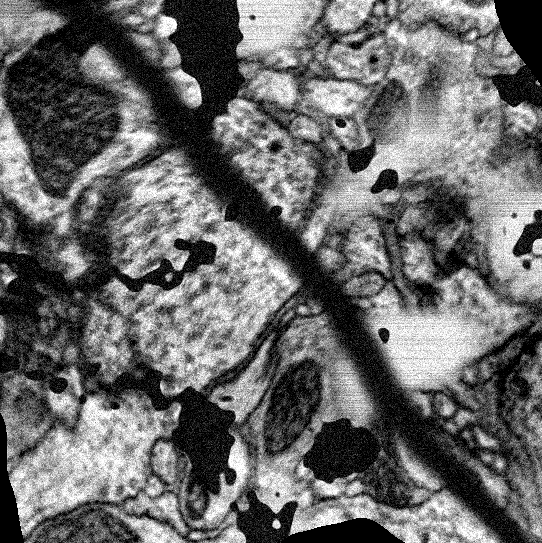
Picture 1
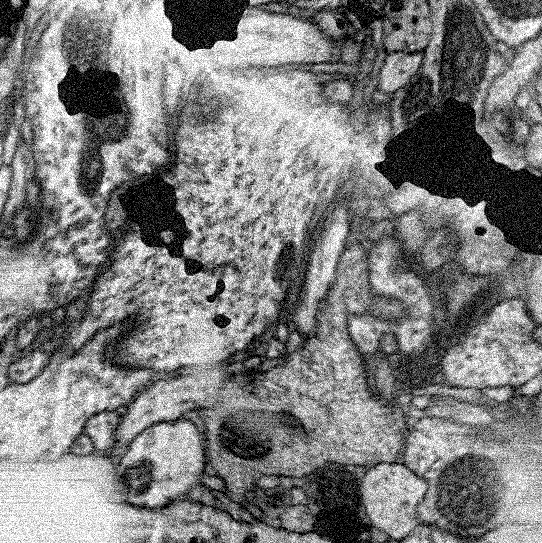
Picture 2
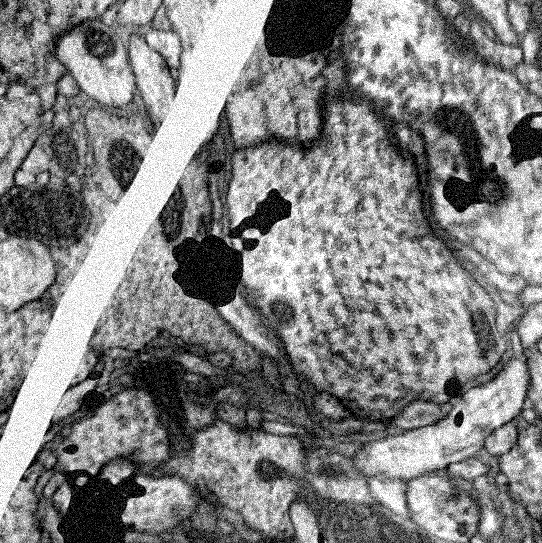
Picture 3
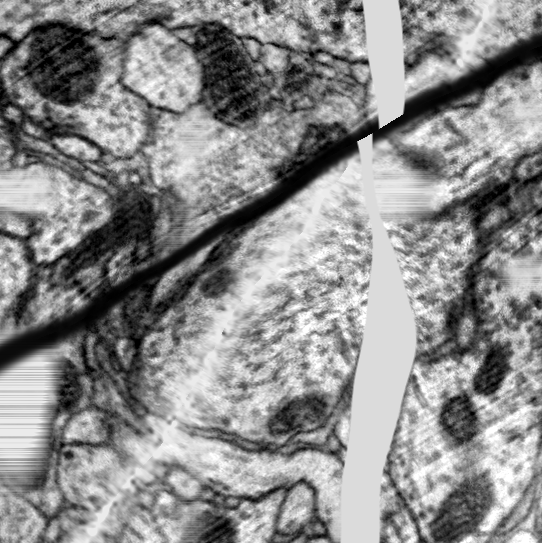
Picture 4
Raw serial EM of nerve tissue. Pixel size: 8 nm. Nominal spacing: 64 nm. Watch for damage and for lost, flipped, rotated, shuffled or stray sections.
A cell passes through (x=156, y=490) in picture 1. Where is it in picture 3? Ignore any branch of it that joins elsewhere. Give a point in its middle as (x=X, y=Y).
(x=161, y=20)

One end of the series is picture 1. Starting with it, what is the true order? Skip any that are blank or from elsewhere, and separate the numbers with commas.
1, 2, 4, 3

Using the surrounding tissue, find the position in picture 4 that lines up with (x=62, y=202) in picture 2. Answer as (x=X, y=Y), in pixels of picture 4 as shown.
(x=523, y=352)

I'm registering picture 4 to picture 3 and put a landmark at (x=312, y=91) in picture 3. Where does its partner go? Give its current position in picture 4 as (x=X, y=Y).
(x=466, y=197)

